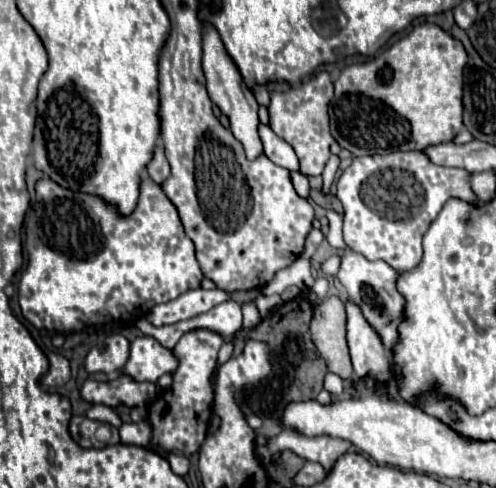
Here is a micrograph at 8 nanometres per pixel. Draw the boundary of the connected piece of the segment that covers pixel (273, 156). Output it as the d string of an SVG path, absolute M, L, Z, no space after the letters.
M259 124L259 134L263 138L265 156L271 162L275 162L277 166L283 166L287 170L299 170L299 160L295 156L295 150L283 138L279 138L269 126L263 126L263 124Z

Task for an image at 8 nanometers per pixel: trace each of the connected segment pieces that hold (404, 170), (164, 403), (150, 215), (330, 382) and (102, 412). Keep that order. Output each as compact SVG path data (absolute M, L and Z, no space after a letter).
M393 152L353 158L351 166L343 170L337 180L337 198L345 210L345 244L367 260L385 260L397 272L413 270L421 262L421 238L449 198L477 202L467 170L437 166L425 152Z
M199 328L185 332L181 340L175 344L173 352L179 358L179 368L173 374L173 386L167 392L161 392L157 400L149 406L149 422L153 426L153 444L159 444L165 448L165 452L177 450L181 454L193 454L199 452L205 436L207 426L211 420L211 406L213 406L213 390L211 390L211 376L217 362L217 352L223 344L223 336Z
M41 178L37 182L37 202L31 208L31 214L35 218L27 218L27 228L25 228L25 246L27 246L27 252L29 252L29 262L27 262L27 268L25 268L25 272L21 276L21 282L19 282L19 304L21 304L21 310L23 310L23 318L36 328L47 328L47 330L57 330L57 332L79 332L79 330L83 330L85 326L91 326L91 324L107 324L107 322L113 322L113 320L115 322L117 320L121 320L121 322L133 322L133 320L145 318L147 312L153 306L169 302L169 300L175 300L181 294L185 294L187 290L201 288L201 282L203 282L205 276L203 276L201 266L199 266L197 256L195 256L195 244L185 234L185 228L181 224L179 212L173 206L173 202L165 196L165 192L163 192L163 188L159 184L151 182L151 178L143 178L141 180L139 202L137 202L135 210L129 216L119 214L119 210L115 206L107 204L99 196L85 194L85 192L73 192L69 188L61 188L51 178Z
M327 372L325 374L325 382L323 382L323 388L327 390L327 392L331 392L331 394L341 394L343 392L343 386L345 386L345 380L343 378L339 378L337 374L333 374L333 372Z
M91 406L91 408L87 410L87 418L99 420L99 422L109 422L109 424L113 424L115 428L119 428L119 426L123 424L121 418L119 418L119 414L117 414L115 410L111 410L109 406Z

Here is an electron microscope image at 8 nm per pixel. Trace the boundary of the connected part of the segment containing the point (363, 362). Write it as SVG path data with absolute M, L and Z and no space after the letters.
M353 300L345 302L347 310L347 344L351 352L351 362L355 376L371 376L379 384L389 378L387 350L381 342L381 336L367 322L361 312L361 306Z

